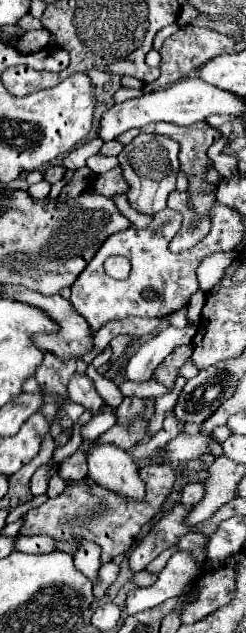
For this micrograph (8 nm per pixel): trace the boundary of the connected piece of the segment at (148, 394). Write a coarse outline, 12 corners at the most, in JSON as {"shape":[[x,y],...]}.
{"shape":[[130,382],[120,386],[124,396],[158,398],[170,392],[160,382]]}

